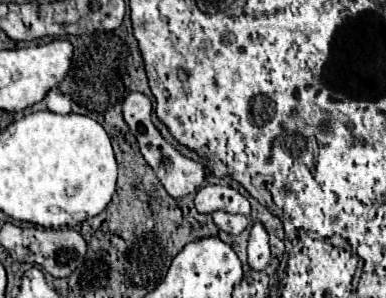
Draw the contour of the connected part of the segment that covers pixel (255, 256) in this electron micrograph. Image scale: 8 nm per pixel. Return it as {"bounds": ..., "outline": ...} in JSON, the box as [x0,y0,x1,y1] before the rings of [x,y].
{"bounds":[247,222,269,270],"outline":[[[255,222],[249,236],[249,248],[247,248],[247,260],[253,270],[265,270],[269,266],[269,236],[261,222]]]}

